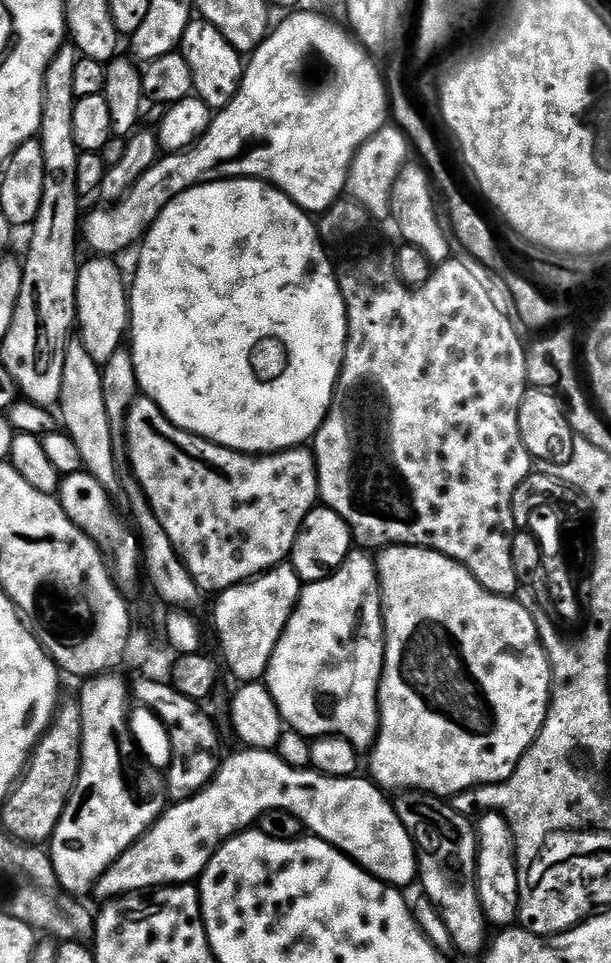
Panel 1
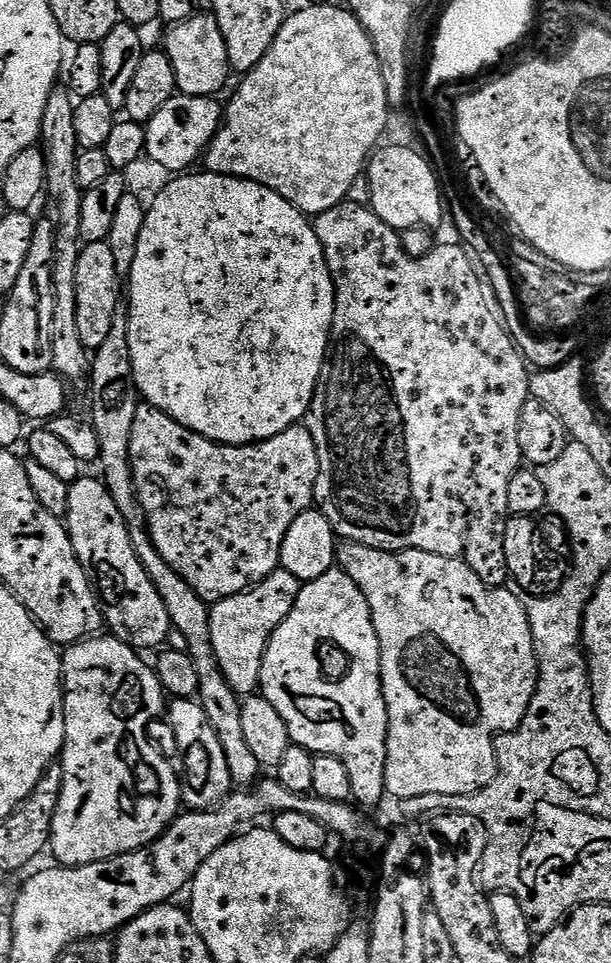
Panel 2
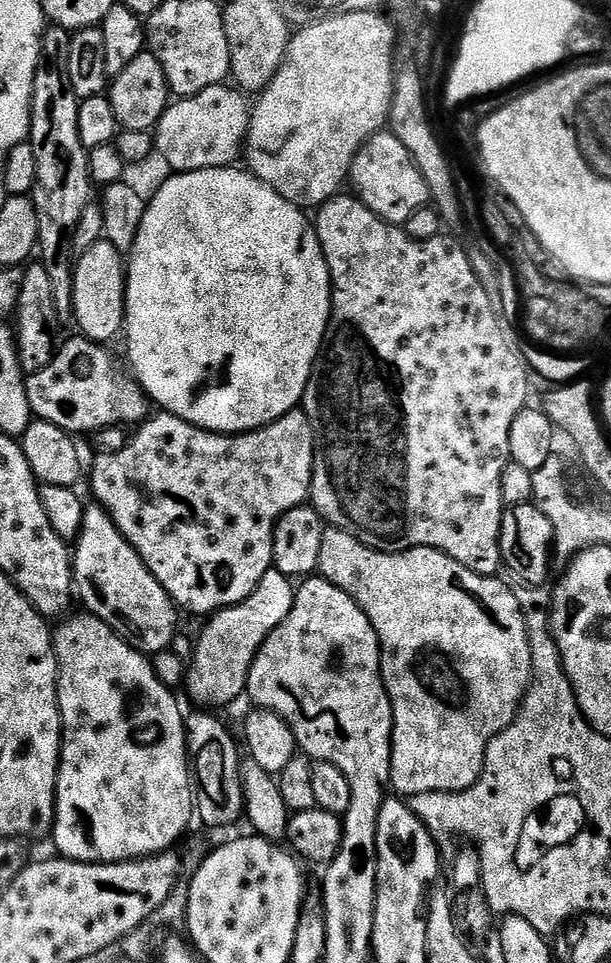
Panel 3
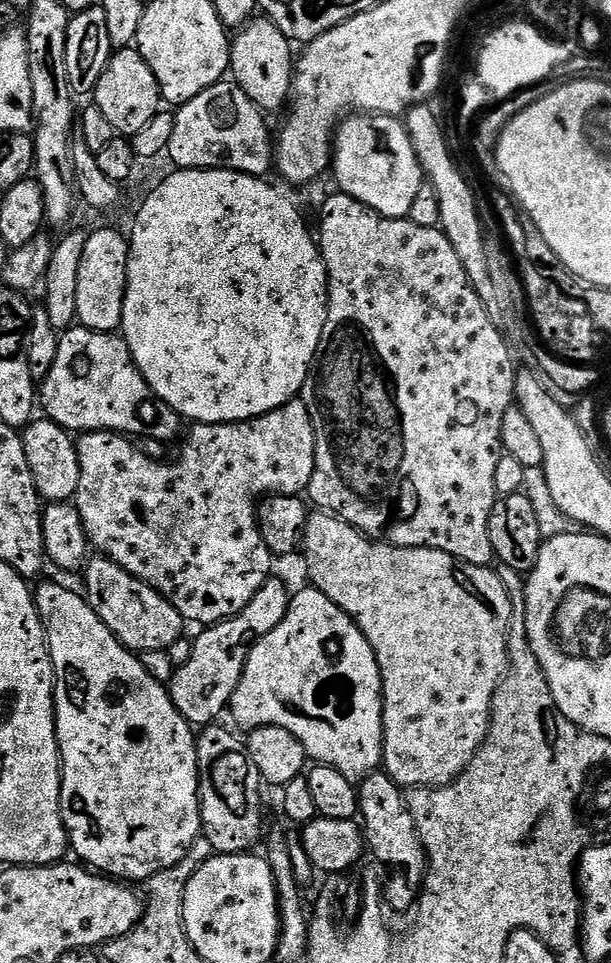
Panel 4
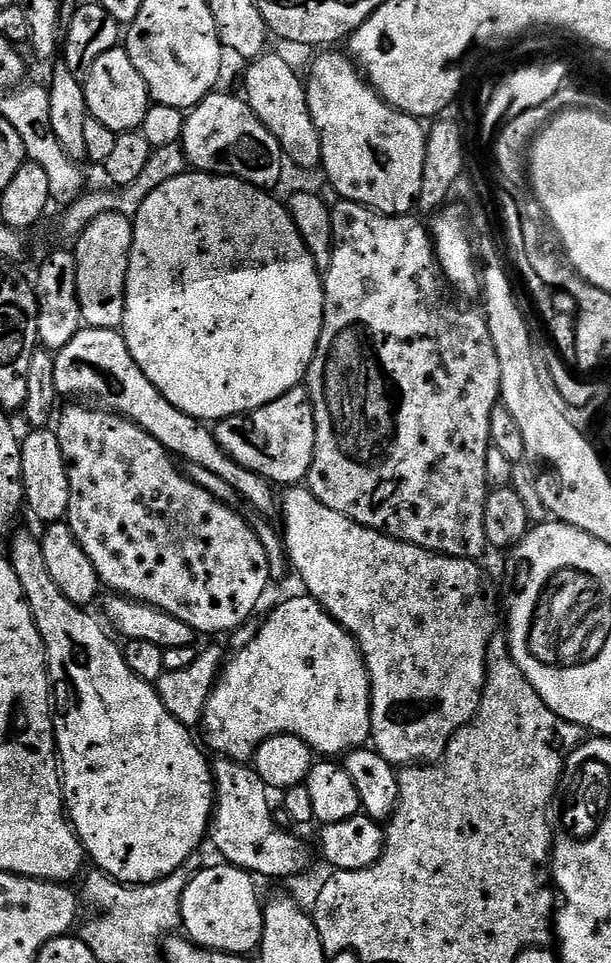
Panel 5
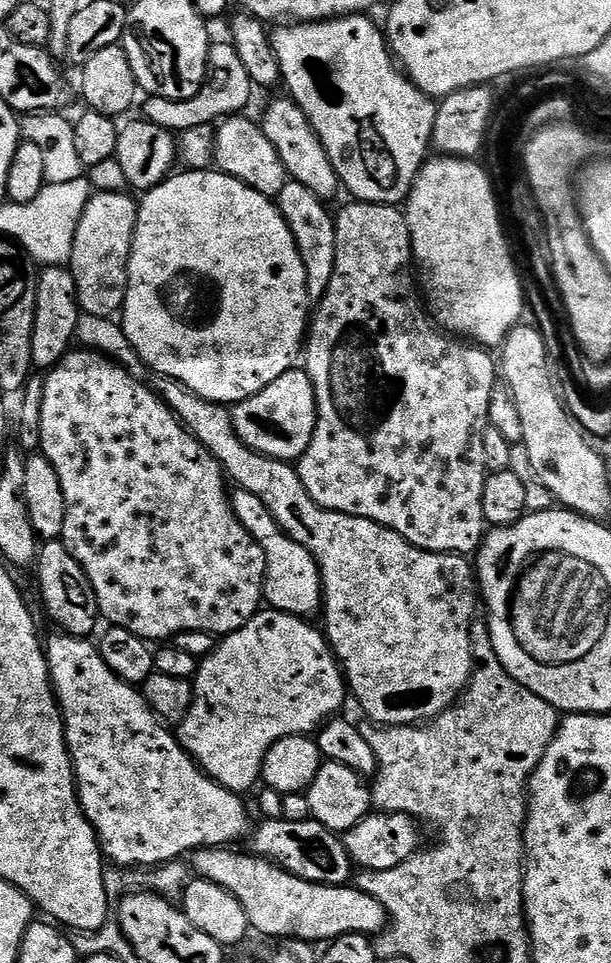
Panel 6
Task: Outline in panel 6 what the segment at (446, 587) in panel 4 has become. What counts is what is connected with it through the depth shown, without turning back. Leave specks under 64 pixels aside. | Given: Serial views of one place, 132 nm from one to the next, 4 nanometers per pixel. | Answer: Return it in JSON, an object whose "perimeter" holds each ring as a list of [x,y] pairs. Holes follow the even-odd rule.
{"perimeter":[[[153,375],[150,387],[187,428],[189,434],[218,461],[225,477],[235,487],[250,490],[250,494],[262,498],[266,510],[270,510],[280,529],[294,538],[294,542],[310,550],[314,562],[320,567],[324,587],[322,628],[332,645],[332,653],[340,661],[351,699],[353,696],[360,703],[361,710],[368,715],[365,717],[371,723],[385,728],[407,724],[419,726],[441,716],[447,708],[452,707],[468,687],[474,671],[470,634],[477,619],[476,604],[478,608],[475,567],[463,556],[416,548],[393,528],[384,528],[366,518],[331,512],[318,506],[318,502],[306,494],[302,478],[289,461],[258,454],[242,442],[236,433],[229,405],[212,404],[169,376]]]}

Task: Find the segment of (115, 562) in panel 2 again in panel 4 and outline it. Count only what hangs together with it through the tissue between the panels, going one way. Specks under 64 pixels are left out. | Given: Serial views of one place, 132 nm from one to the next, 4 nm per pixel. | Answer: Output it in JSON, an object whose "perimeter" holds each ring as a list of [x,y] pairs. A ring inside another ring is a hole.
{"perimeter":[[[99,554],[93,555],[83,569],[83,576],[84,584],[88,587],[86,599],[89,606],[94,610],[94,614],[98,614],[98,618],[102,618],[104,625],[120,639],[121,644],[133,653],[167,650],[174,641],[181,639],[185,635],[186,621],[181,616],[180,611],[165,596],[155,592],[149,584],[134,578],[129,572],[122,570],[122,566],[118,566],[108,557]]]}

